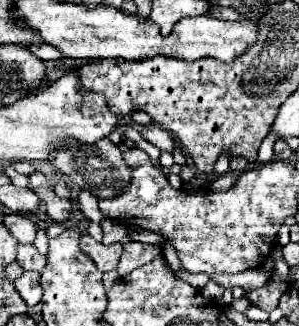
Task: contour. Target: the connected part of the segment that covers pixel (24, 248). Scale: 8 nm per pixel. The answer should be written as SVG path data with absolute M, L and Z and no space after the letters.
M19 245L17 263L25 271L37 271L39 273L45 267L45 255L41 255L35 245Z

